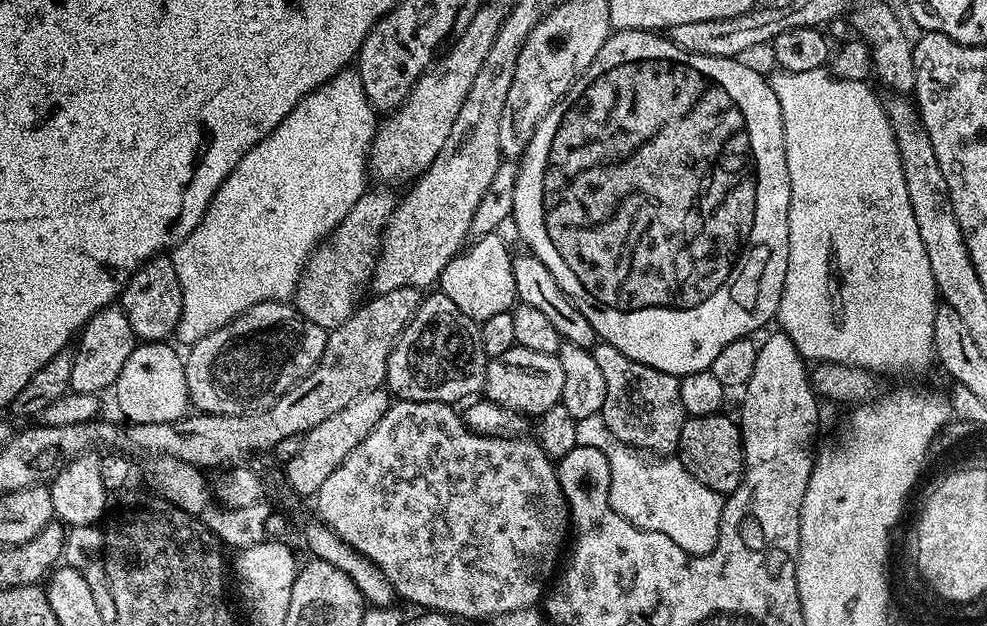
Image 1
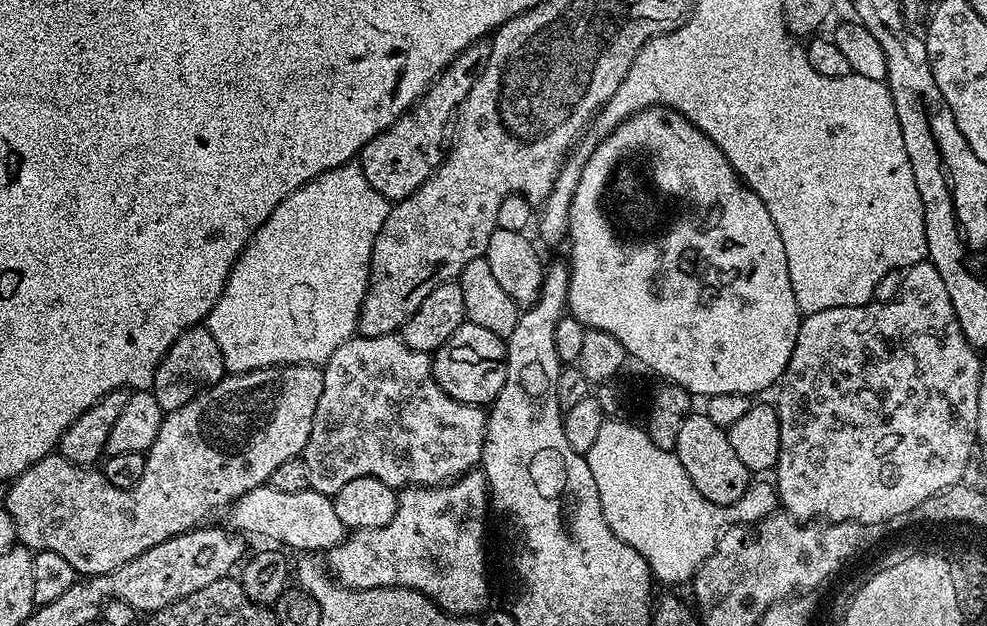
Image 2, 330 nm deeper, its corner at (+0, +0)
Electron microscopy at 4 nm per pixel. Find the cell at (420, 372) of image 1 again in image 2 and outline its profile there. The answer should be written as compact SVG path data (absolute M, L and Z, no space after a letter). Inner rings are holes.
M466 322L458 326L458 330L446 338L444 345L431 353L431 357L432 373L438 386L442 386L450 398L463 404L491 405L506 382L508 350L505 341L498 334L490 334L490 330L477 324Z

